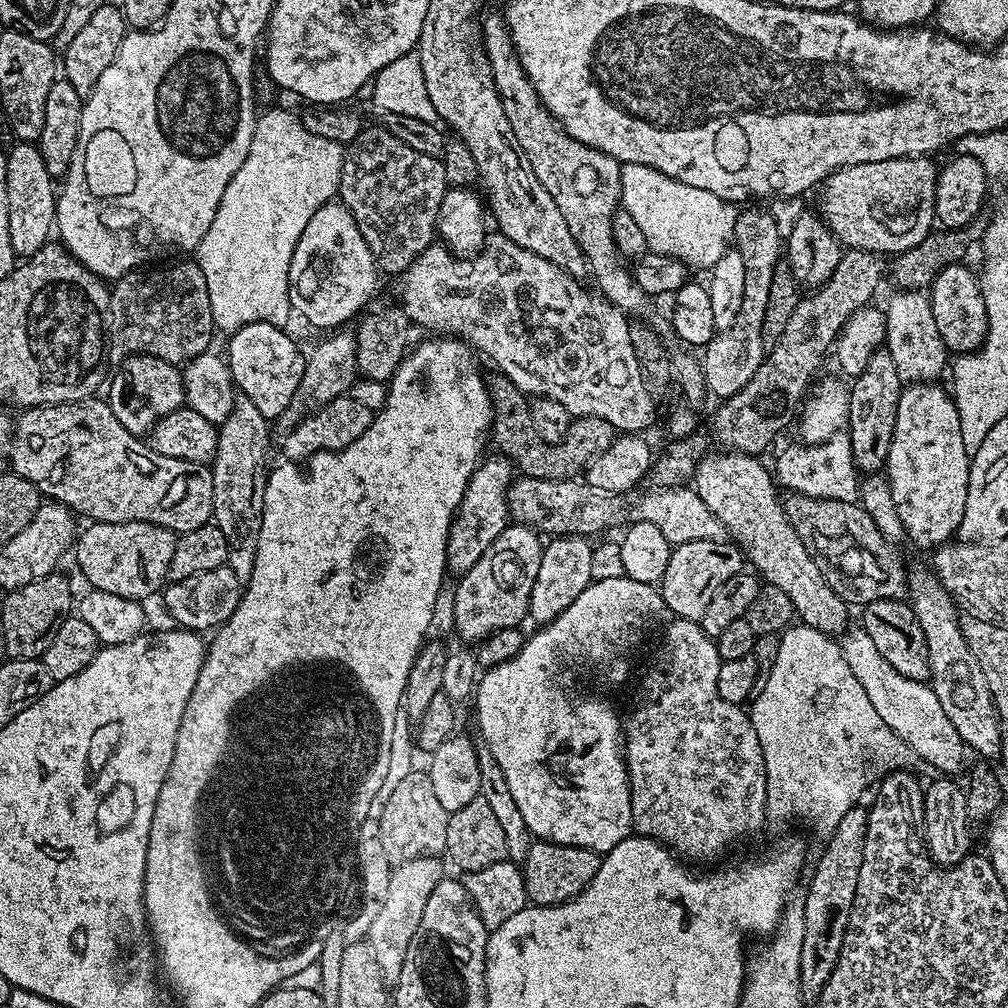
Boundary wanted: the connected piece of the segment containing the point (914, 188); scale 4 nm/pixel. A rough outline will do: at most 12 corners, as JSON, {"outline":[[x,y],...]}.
{"outline":[[937,165],[839,168],[819,215],[845,249],[902,253],[934,231]]}

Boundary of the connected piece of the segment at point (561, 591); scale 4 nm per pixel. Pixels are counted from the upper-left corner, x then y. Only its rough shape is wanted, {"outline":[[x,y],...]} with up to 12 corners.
{"outline":[[582,536],[544,544],[530,590],[533,625],[550,623],[593,583]]}

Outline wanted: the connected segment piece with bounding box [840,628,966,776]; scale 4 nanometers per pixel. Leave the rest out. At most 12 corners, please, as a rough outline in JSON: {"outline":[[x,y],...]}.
{"outline":[[862,628],[841,656],[882,722],[939,773],[966,745],[931,685],[906,678]]}

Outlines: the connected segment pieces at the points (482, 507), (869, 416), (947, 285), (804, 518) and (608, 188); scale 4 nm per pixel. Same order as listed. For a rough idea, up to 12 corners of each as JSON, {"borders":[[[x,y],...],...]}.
{"borders":[[[481,459],[446,542],[447,571],[466,575],[510,523],[511,460]],[[884,346],[851,381],[861,473],[887,465],[902,381]],[[946,265],[927,293],[952,354],[976,351],[988,333],[980,281]],[[785,495],[845,604],[905,595],[906,567],[859,503]],[[503,19],[482,52],[510,130],[558,205],[599,295],[650,298],[615,248],[621,163],[546,111]]]}

